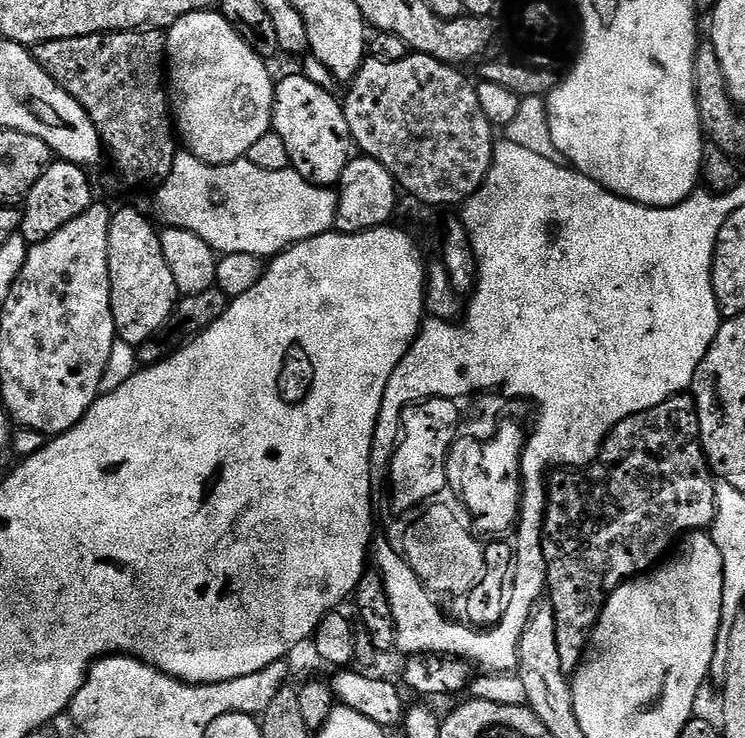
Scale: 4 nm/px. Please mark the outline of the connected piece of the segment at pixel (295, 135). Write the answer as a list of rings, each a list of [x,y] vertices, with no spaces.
[[[303,74],[277,79],[272,94],[271,131],[282,138],[290,153],[292,171],[302,174],[312,184],[339,185],[342,170],[346,170],[354,155],[350,126],[346,122],[343,103],[335,100],[331,91],[315,85]]]

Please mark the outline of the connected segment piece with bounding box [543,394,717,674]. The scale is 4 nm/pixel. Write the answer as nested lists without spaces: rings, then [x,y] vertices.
[[[688,394],[671,396],[650,410],[618,422],[600,447],[600,455],[587,468],[553,471],[546,485],[548,509],[544,511],[543,539],[548,567],[546,592],[549,597],[552,595],[550,603],[556,612],[558,658],[562,658],[562,670],[572,674],[590,647],[596,619],[608,595],[619,584],[657,567],[665,559],[664,551],[685,534],[711,529],[716,520],[717,481],[700,444],[695,399]]]

